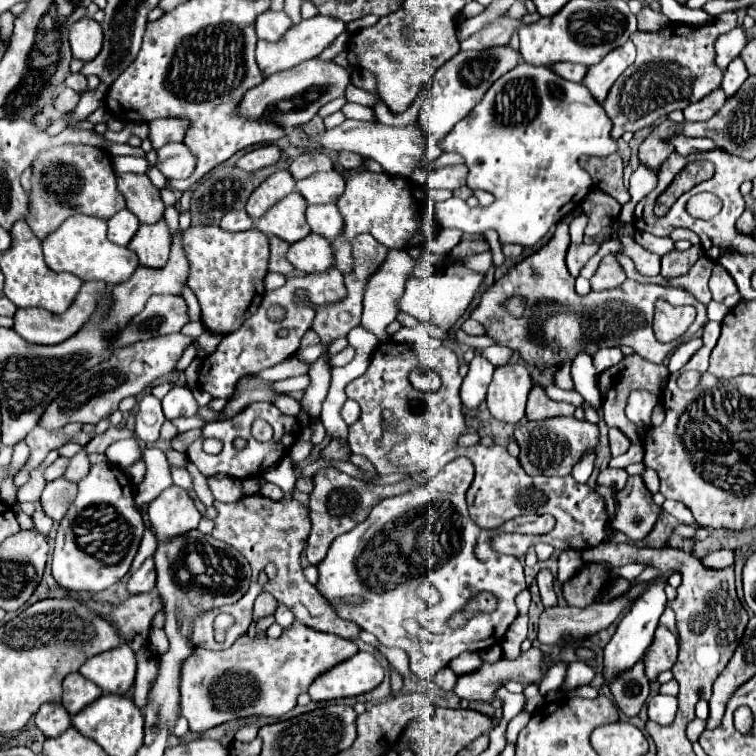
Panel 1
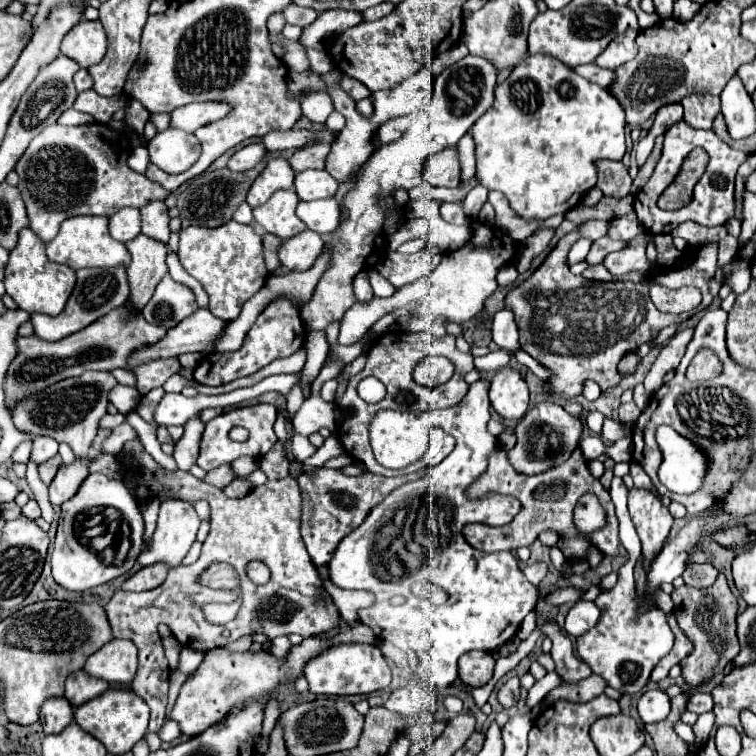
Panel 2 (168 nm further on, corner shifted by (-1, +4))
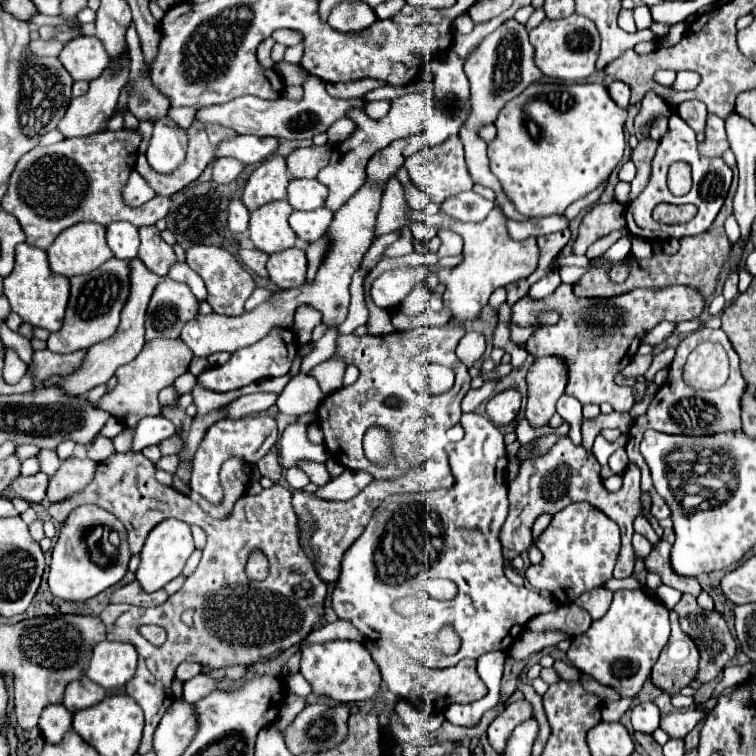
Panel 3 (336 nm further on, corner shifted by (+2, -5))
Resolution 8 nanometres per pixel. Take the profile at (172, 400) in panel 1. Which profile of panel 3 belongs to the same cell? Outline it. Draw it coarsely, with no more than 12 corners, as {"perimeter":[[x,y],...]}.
{"perimeter":[[147,416],[133,432],[131,452],[159,444],[175,426],[163,416]]}

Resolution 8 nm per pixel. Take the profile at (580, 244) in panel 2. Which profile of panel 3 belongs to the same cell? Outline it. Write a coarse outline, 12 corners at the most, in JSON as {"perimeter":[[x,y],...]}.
{"perimeter":[[557,270],[535,282],[527,296],[547,298],[561,284]]}

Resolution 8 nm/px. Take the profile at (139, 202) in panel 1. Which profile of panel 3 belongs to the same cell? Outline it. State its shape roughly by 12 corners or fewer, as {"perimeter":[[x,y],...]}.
{"perimeter":[[155,226],[139,230],[137,258],[165,278],[177,262],[173,248]]}

